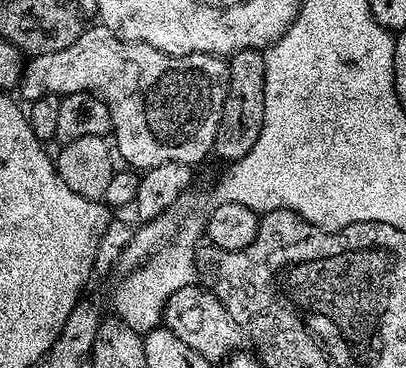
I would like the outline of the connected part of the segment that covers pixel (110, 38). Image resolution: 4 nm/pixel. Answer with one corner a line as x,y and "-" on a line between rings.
94,26
86,27
67,50
57,50
55,54
32,57
24,65
19,92
32,102
46,94
60,97
72,92
92,92
109,107
113,123
112,139
115,152
133,168
148,170
163,166
163,162
179,162
197,166
208,152
214,151
217,131
223,114
223,102
227,98
229,66
222,57
211,54
187,54
172,56
155,50
150,44
136,44
130,40
120,40
114,32

